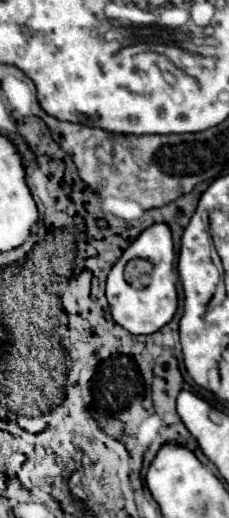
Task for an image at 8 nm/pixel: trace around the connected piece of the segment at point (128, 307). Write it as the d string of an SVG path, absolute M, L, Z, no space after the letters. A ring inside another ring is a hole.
M159 222L159 224L153 224L153 226L149 226L147 230L143 230L143 232L139 234L139 238L123 252L123 256L115 262L115 266L113 266L111 272L109 272L109 278L107 278L107 300L109 300L109 306L111 306L111 316L113 316L113 320L115 320L117 324L125 326L127 330L131 330L131 334L153 334L153 332L157 332L159 328L163 328L167 322L171 322L171 318L174 317L177 311L176 281L178 274L175 262L176 253L175 248L173 248L173 238L171 238L169 226L163 224L163 222ZM131 258L141 258L139 264L143 264L143 266L147 266L147 262L151 262L151 264L155 266L155 270L153 270L153 282L151 282L147 288L143 288L143 290L135 290L133 286L129 286L129 284L125 282L125 276L127 276L127 278L131 276L131 262L129 262Z

